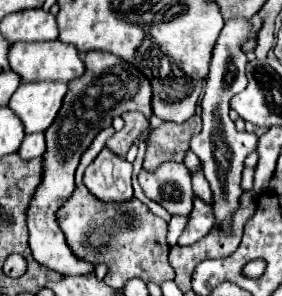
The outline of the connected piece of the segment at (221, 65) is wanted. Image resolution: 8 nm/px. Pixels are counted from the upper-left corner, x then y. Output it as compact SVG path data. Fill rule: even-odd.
M234 18L228 20L220 32L220 38L214 46L212 62L210 62L210 74L206 78L206 92L202 98L202 120L204 126L198 136L192 136L190 150L200 158L204 176L212 186L214 192L214 212L216 212L216 224L228 224L230 214L238 208L238 198L242 194L240 190L240 174L244 170L244 160L250 152L258 146L258 136L254 134L240 134L230 120L230 100L238 92L242 92L248 86L246 80L246 54L240 50L240 46L246 42L246 34L252 30L250 20Z

